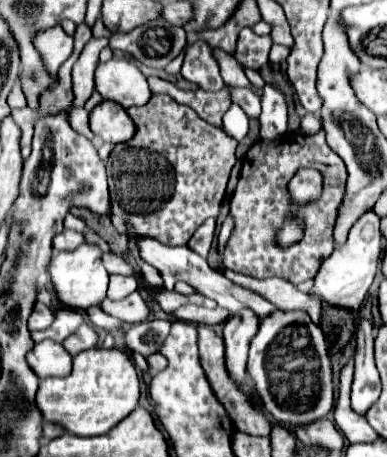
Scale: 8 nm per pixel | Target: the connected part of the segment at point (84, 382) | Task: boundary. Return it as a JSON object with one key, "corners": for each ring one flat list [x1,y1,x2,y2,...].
{"corners":[[90,348,74,358,74,370,66,378,40,382,36,402,44,420,62,424,76,436,100,436,124,420,140,400,140,378,136,364,126,350]]}

